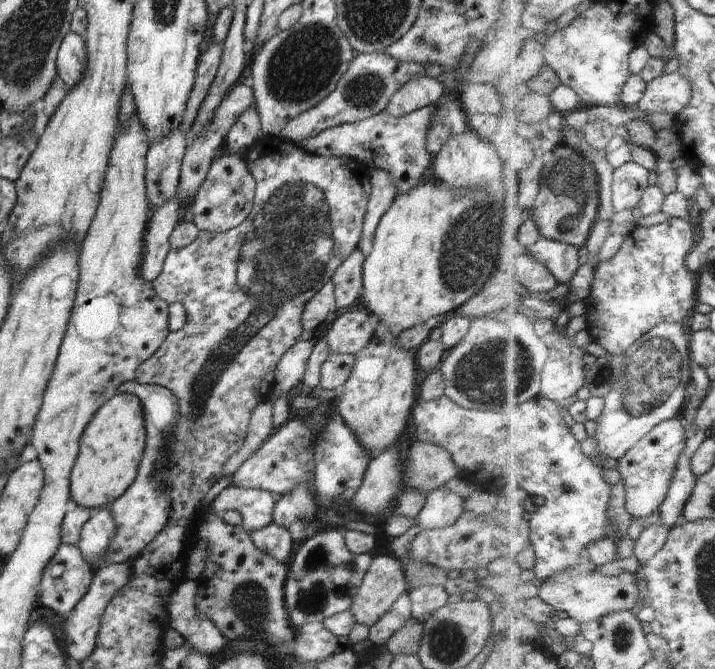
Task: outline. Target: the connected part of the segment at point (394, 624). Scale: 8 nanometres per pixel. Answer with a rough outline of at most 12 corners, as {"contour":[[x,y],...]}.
{"contour":[[401,594],[369,628],[374,646],[385,642],[411,618],[411,600]]}

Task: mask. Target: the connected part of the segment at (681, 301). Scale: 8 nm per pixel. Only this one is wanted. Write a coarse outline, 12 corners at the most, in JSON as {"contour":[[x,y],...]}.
{"contour":[[689,219],[639,226],[594,272],[587,316],[614,355],[695,311]]}

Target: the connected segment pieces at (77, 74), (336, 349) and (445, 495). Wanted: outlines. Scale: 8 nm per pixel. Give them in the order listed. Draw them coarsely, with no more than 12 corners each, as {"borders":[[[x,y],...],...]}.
{"borders":[[[69,32],[57,52],[57,75],[68,90],[87,67],[84,39]],[[369,315],[339,316],[324,338],[332,353],[355,354],[373,337]],[[446,486],[425,496],[415,523],[423,529],[453,525],[466,510]]]}

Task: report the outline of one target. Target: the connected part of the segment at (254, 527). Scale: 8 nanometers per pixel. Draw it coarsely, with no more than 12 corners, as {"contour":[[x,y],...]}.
{"contour":[[225,488],[209,504],[238,511],[250,534],[273,523],[277,498],[264,489]]}

